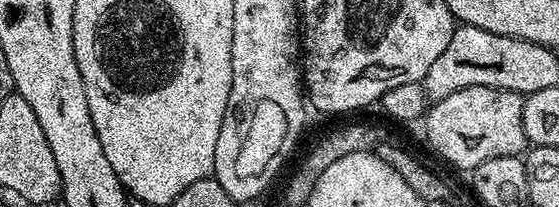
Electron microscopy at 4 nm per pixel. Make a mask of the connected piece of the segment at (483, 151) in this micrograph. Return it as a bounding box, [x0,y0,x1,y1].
[425,86,529,172]

